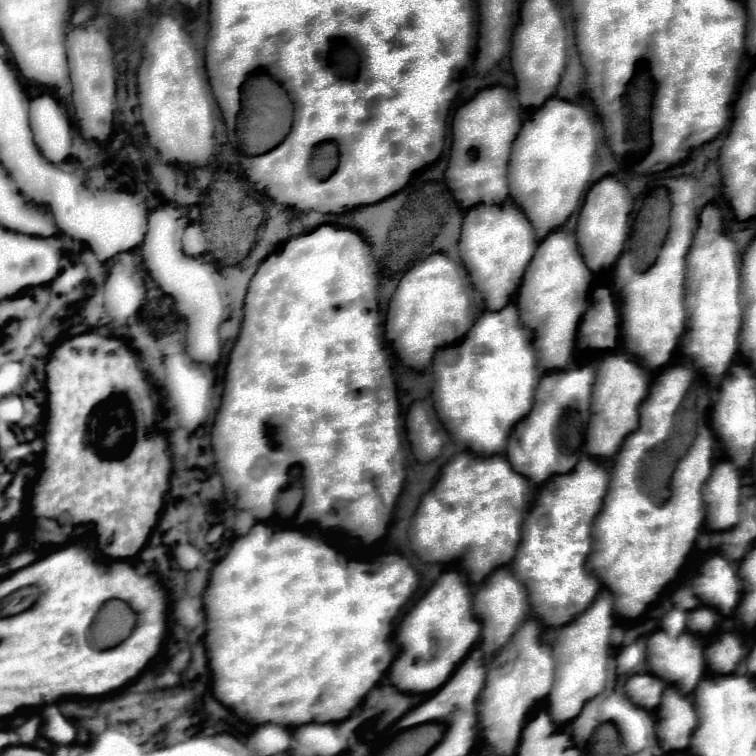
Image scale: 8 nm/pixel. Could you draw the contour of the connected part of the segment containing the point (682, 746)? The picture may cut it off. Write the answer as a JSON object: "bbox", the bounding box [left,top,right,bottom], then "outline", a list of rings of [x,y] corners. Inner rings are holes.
{"bbox":[656,687,696,753],"outline":[[[666,687],[656,715],[656,735],[666,753],[686,751],[688,741],[696,729],[696,713],[692,701],[678,693],[676,687]]]}

